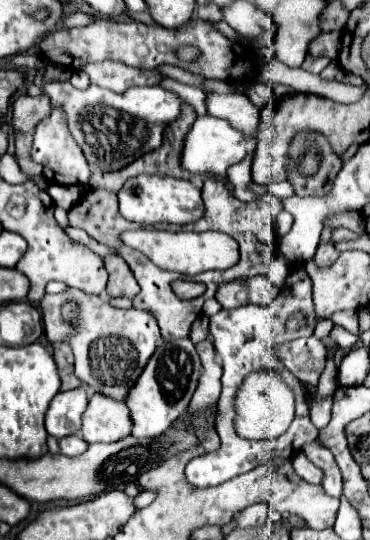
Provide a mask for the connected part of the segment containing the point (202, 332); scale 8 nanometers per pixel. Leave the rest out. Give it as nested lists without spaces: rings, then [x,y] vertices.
[[[202,314],[202,316],[192,324],[190,340],[192,340],[194,344],[198,344],[202,338],[208,338],[208,324],[210,324],[210,320],[208,320],[206,314]]]

